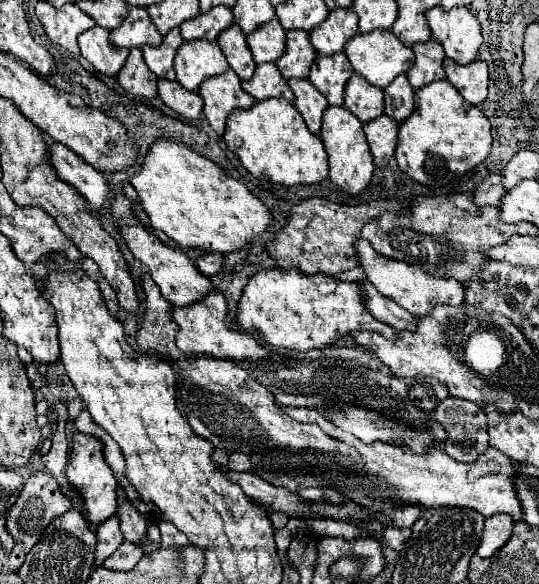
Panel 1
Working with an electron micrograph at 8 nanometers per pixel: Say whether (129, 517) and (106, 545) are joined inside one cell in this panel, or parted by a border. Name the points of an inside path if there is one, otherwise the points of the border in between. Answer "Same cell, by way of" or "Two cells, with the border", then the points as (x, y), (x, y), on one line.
Two cells, with the border (116, 514), (120, 518), (120, 529), (122, 530), (122, 535), (124, 536), (125, 540)

